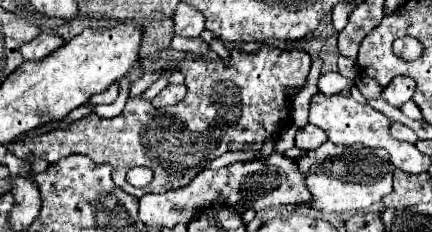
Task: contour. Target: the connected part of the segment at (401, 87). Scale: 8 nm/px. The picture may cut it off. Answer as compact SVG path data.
M396 78L382 90L382 100L386 100L390 106L402 108L402 104L406 104L412 98L414 88L416 84L412 78Z

